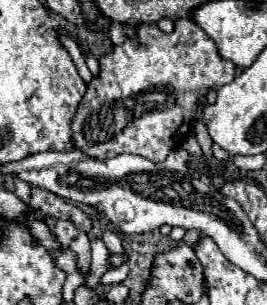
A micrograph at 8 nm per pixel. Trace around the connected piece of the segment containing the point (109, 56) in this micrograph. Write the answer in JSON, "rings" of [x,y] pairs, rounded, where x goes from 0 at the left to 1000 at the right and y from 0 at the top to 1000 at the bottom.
{"rings":[[[670,62],[648,108],[610,108],[581,75],[521,82],[506,121],[476,128],[461,148],[423,154],[371,193],[371,246],[326,272],[326,305],[303,325],[273,403],[266,462],[281,489],[348,521],[416,521],[453,502],[498,502],[566,528],[618,528],[625,508],[678,469],[670,423],[693,410],[693,443],[723,403],[738,318],[768,311],[783,285],[835,285],[865,272],[888,246],[873,207],[828,193],[805,134],[708,62]]]}

